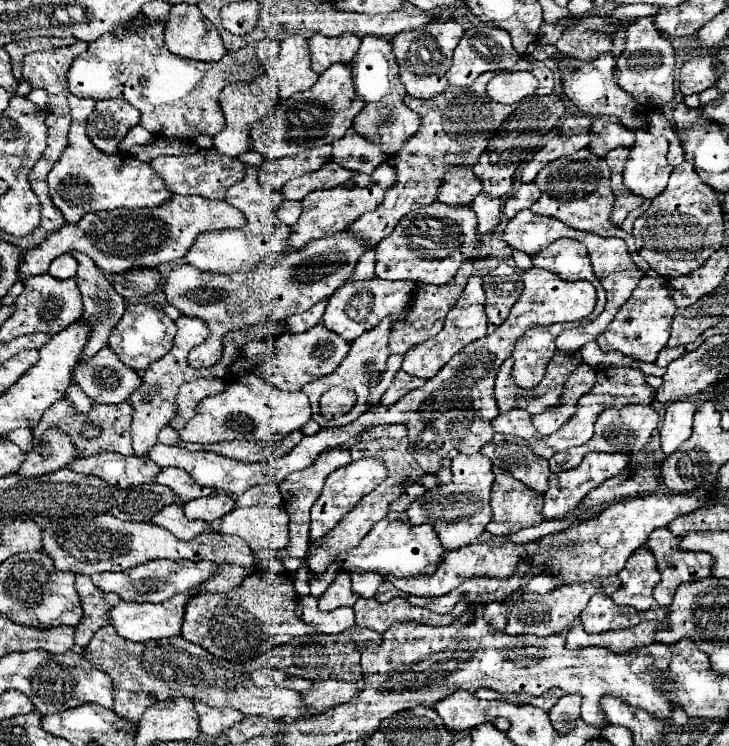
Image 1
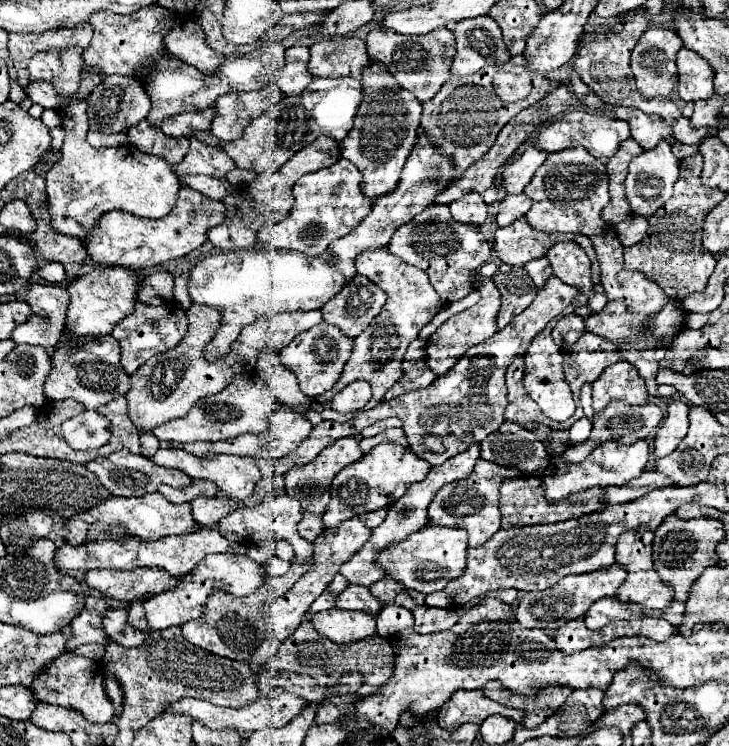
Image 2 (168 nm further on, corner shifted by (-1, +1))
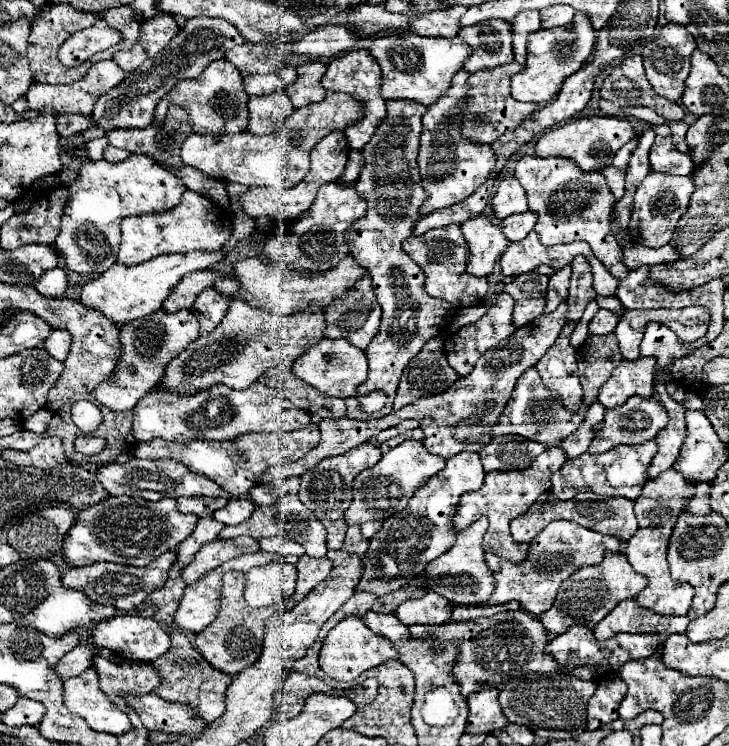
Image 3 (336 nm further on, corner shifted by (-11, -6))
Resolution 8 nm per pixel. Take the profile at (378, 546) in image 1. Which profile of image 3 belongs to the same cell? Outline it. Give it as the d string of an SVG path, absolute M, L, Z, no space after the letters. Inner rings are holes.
M484 518L476 520L470 528L458 532L456 544L448 552L444 552L436 560L432 560L432 564L428 564L426 576L428 576L430 590L448 598L452 604L484 606L488 602L488 596L492 596L494 590L494 578L484 560L484 548L482 548L482 538L486 528L488 528L488 520Z

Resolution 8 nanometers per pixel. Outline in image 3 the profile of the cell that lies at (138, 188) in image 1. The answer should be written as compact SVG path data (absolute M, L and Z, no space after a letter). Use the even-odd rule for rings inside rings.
M130 154L130 158L120 164L104 160L86 162L78 180L74 180L68 190L70 200L64 208L62 228L54 246L64 256L68 270L96 276L104 274L116 262L122 218L174 208L186 192L184 184L174 174L166 172L152 158L142 154Z

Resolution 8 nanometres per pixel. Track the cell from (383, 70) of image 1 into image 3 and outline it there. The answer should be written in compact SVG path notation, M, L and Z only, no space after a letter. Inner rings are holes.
M388 100L386 108L388 116L380 122L372 140L362 148L366 164L356 182L356 192L366 200L368 212L348 230L350 254L372 276L376 300L382 308L380 332L366 350L370 364L368 380L358 388L356 396L346 398L348 418L356 420L382 418L392 412L392 404L386 404L380 412L366 414L360 410L360 396L370 392L384 392L392 400L396 396L404 366L456 316L456 308L452 304L446 300L436 300L424 292L424 272L420 272L420 268L410 260L406 252L402 252L400 246L402 240L412 234L416 216L420 216L420 206L428 198L428 192L420 188L422 184L416 164L422 114L426 112L426 106L412 100Z

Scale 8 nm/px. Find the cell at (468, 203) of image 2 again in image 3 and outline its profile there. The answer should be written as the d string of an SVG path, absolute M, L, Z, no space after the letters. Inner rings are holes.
M486 216L466 220L462 234L468 244L468 272L472 276L488 276L496 260L508 248L508 240Z

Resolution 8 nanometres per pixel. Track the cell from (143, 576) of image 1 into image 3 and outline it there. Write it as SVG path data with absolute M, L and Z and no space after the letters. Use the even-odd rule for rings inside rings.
M166 552L144 568L122 566L122 564L112 564L112 562L100 562L100 564L92 564L92 566L84 566L84 568L66 568L64 576L62 576L62 586L82 590L92 602L98 602L104 606L110 604L110 606L116 606L118 610L126 612L132 606L144 602L148 598L148 594L152 594L154 590L164 586L166 578L168 578L168 570L174 562L176 562L176 554Z

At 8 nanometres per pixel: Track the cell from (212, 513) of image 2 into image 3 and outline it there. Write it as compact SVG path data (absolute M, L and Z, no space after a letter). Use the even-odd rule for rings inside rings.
M230 498L228 504L212 514L214 520L226 524L226 526L236 526L244 520L248 520L254 512L254 504L248 498Z

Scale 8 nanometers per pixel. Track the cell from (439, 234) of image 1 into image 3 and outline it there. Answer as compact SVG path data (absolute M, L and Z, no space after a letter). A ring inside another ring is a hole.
M452 224L452 226L446 226L446 228L429 230L424 236L410 236L408 240L404 240L402 250L422 268L426 278L430 278L428 294L432 298L452 302L456 308L476 306L484 300L486 290L488 290L488 280L470 276L466 272L468 248L466 248L462 232L460 232L460 226Z

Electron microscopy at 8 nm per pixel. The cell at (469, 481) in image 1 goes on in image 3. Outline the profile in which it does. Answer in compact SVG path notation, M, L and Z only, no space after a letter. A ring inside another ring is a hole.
M546 448L528 468L524 470L508 470L508 472L488 472L484 478L484 484L480 490L468 492L460 498L458 510L454 514L454 528L464 530L472 522L476 522L480 516L486 516L490 520L488 532L484 536L484 550L496 556L502 556L510 562L522 562L528 554L528 544L518 544L510 536L510 520L524 514L532 504L540 500L544 492L550 488L550 478L556 470L564 466L568 456L560 448Z

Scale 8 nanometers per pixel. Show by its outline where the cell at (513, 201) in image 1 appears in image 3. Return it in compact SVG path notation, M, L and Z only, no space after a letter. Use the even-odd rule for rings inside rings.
M524 212L524 214L512 214L502 220L500 230L510 242L524 240L524 236L534 228L536 224L536 214L534 212Z

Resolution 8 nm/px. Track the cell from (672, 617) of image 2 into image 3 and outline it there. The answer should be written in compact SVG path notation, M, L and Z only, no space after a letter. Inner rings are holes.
M624 600L624 604L618 604L604 620L600 620L594 626L594 636L596 640L608 640L614 634L620 632L630 632L630 634L678 632L684 634L686 632L686 620L678 620L676 628L672 626L670 616L664 616L652 612L650 609L640 608L636 604L636 600Z

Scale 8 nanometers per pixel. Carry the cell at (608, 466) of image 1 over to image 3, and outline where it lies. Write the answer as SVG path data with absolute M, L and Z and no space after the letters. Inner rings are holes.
M644 442L644 444L624 444L616 446L602 454L590 454L584 452L578 458L568 460L558 472L554 472L550 480L550 492L558 500L570 500L578 492L596 492L606 496L622 496L628 500L636 500L642 492L642 486L648 478L648 464L652 456L656 454L656 442Z

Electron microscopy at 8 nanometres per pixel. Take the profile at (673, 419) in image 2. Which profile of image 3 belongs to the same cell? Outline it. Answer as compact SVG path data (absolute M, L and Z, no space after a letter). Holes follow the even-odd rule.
M654 384L656 392L658 392L658 398L662 402L662 406L666 408L668 416L670 416L670 422L666 424L666 428L660 430L660 434L656 436L656 444L658 444L658 452L656 456L652 458L650 462L650 468L648 468L648 480L656 478L660 472L672 468L676 456L680 454L680 448L684 444L684 438L686 438L686 422L684 422L684 414L686 414L686 408L682 408L682 404L674 402L672 398L668 398L666 394L666 384Z

